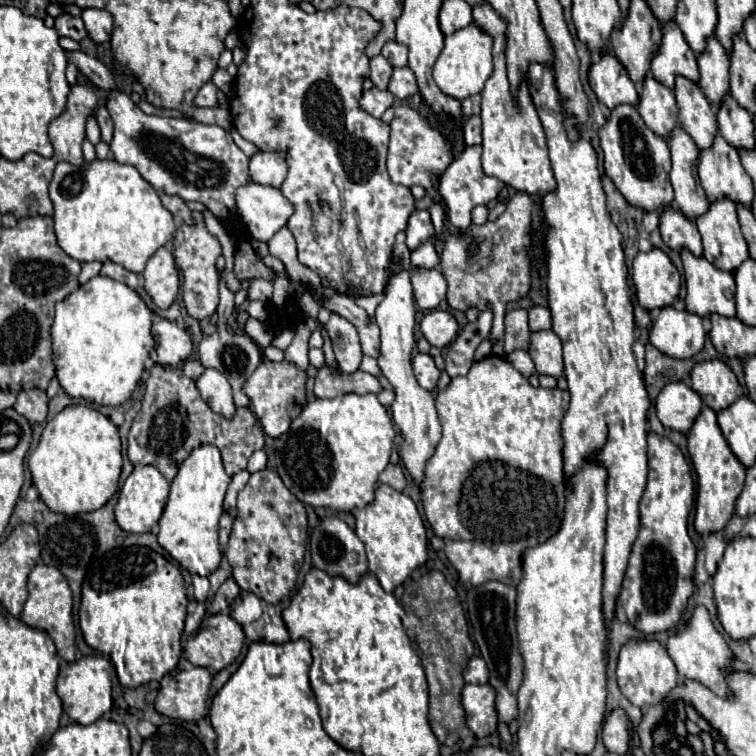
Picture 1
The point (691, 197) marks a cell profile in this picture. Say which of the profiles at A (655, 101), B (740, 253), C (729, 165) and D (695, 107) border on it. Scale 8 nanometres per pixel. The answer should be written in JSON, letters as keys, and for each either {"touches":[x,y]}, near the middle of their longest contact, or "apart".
{"A":{"touches":[672,131]},"B":{"touches":[705,212]},"C":{"touches":[699,179]},"D":{"touches":[691,138]}}

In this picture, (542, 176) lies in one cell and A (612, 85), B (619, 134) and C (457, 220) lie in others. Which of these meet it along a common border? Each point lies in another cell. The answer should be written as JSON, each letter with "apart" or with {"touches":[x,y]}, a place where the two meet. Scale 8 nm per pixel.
{"A":"apart","B":"apart","C":{"touches":[483,170]}}

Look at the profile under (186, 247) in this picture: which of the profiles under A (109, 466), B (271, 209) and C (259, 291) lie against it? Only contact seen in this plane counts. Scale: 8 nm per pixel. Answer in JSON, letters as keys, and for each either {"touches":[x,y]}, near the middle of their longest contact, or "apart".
{"A":"apart","B":"apart","C":"apart"}

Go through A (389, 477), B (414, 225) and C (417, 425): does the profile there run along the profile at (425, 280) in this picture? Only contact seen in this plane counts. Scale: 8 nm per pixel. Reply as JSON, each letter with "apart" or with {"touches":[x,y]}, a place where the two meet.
{"A":"apart","B":"apart","C":{"touches":[412,289]}}

